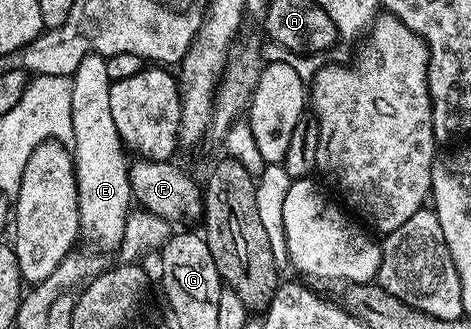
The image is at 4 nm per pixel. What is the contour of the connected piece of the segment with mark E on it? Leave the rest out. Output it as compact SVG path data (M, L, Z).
M97 54L89 55L81 55L78 70L74 70L71 77L73 138L70 151L76 166L80 230L85 241L88 239L100 248L116 250L124 237L126 222L134 204L128 177L130 162L126 157L124 142L118 134L118 126L114 126L114 114L110 114L112 80L106 74L106 59Z

